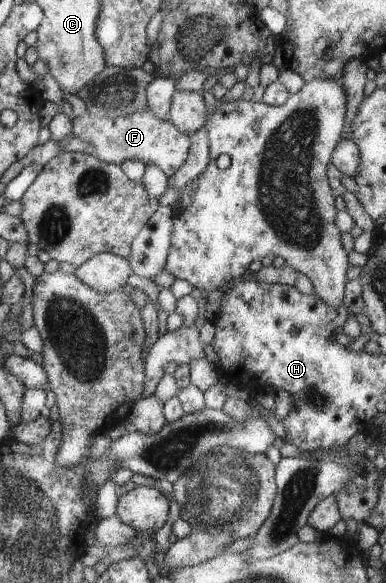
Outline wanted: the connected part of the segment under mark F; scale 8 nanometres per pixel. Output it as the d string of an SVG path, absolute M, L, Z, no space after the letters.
M149 107L130 115L114 117L85 113L83 117L72 119L72 132L75 138L94 147L94 157L103 162L121 165L123 161L143 161L154 165L171 178L186 163L191 147L190 135L173 125L171 121L160 121L149 111Z

